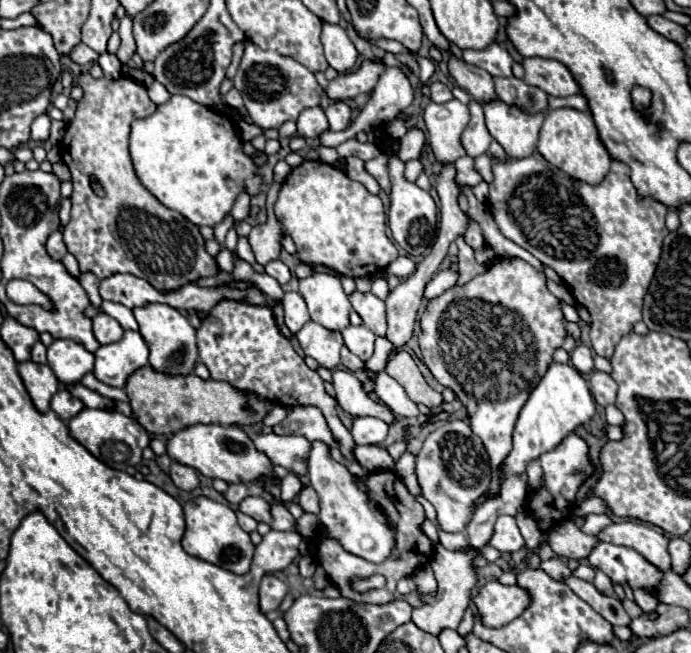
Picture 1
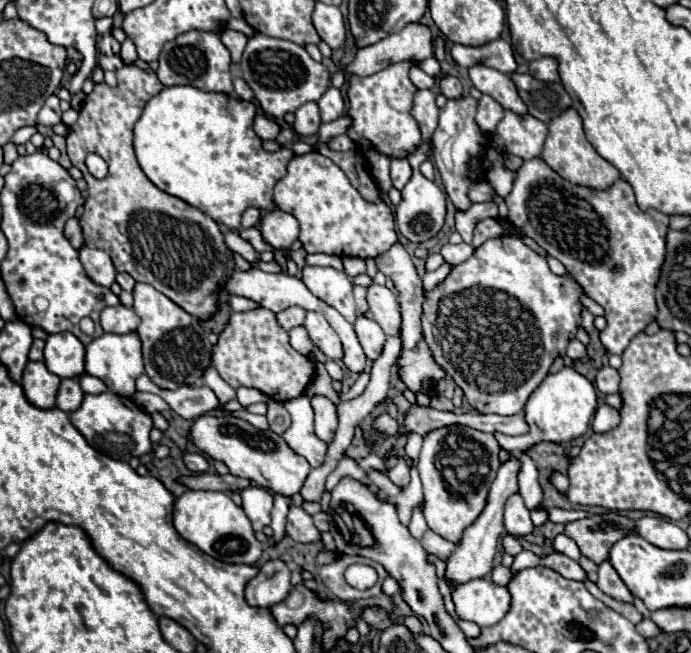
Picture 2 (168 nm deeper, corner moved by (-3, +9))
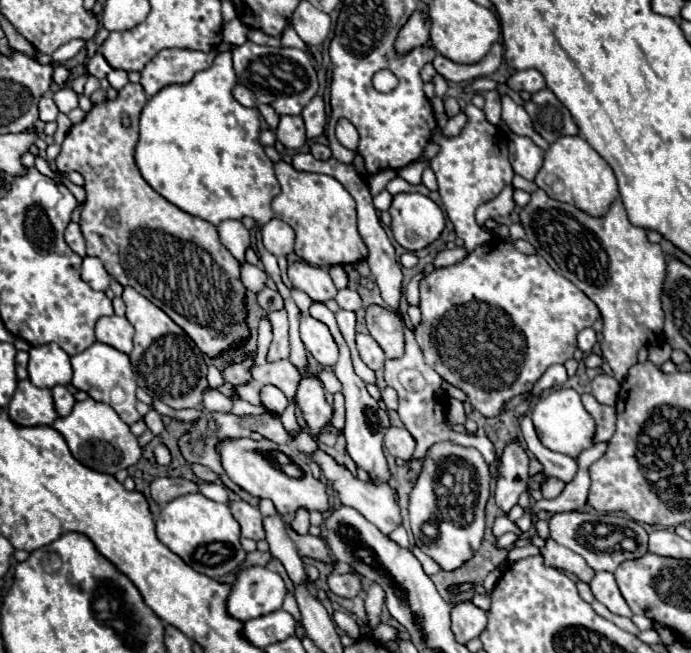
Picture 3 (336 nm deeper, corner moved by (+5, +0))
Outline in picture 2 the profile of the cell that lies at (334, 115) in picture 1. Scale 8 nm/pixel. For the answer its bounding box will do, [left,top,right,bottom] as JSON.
[317,87,345,123]

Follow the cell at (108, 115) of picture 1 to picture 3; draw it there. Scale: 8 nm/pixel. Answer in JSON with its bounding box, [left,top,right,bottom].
[55,82,251,358]

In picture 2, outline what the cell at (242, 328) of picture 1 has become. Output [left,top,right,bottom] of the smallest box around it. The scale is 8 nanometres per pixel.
[213,307,317,403]

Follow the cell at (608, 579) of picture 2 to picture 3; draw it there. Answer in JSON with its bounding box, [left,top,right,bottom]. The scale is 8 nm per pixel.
[589,572,633,618]

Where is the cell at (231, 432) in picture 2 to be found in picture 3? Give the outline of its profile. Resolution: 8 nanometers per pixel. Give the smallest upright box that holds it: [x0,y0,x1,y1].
[219,438,329,514]

